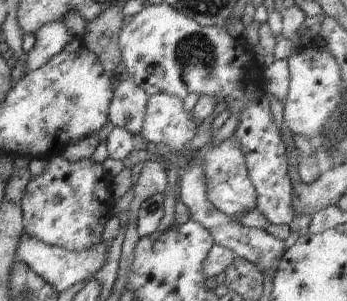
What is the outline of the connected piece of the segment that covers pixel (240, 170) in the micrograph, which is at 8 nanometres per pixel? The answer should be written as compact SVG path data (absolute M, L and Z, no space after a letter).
M232 137L222 141L214 147L212 140L203 148L196 151L200 153L200 161L204 167L204 183L206 183L206 197L208 201L226 215L234 218L240 217L246 211L256 210L256 191L254 191L253 181L250 181L248 169L246 169L246 161L244 155L238 147L238 139Z

